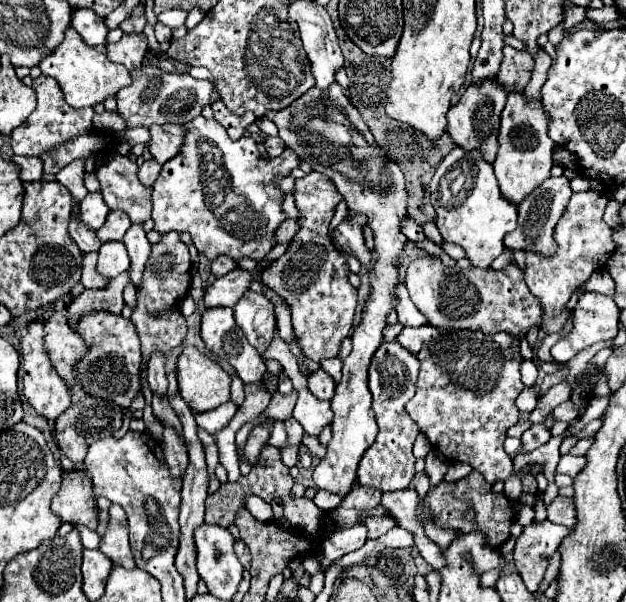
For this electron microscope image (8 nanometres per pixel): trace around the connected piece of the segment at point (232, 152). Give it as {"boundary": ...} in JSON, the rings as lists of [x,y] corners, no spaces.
{"boundary":[[[198,115],[184,127],[186,139],[182,151],[162,165],[152,189],[154,229],[160,235],[168,231],[188,231],[194,247],[210,261],[216,255],[264,259],[274,247],[276,227],[286,219],[282,211],[282,191],[274,185],[274,177],[290,175],[290,171],[298,167],[298,155],[284,149],[276,159],[260,159],[252,137],[232,141],[214,117],[206,119]]]}

